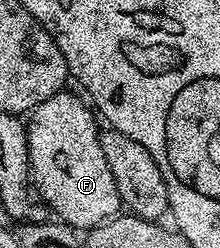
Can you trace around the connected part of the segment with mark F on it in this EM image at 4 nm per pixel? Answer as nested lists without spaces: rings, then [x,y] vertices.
[[[63,91],[52,95],[30,110],[30,122],[27,120],[24,125],[24,144],[28,147],[30,181],[36,193],[38,188],[38,193],[46,200],[47,207],[55,213],[51,214],[75,231],[89,231],[119,216],[123,203],[116,191],[116,179],[112,179],[108,159],[104,159],[104,150],[100,148],[100,125],[96,120],[95,110],[81,96],[78,98],[70,92]]]

